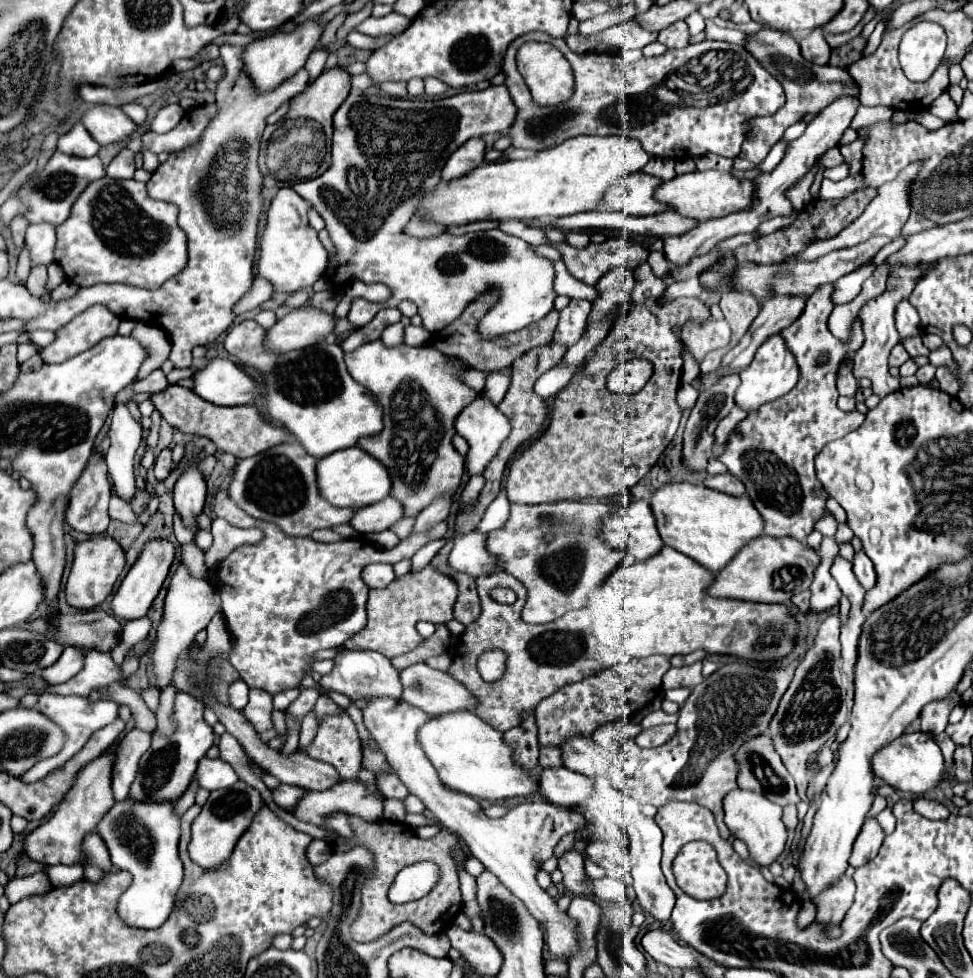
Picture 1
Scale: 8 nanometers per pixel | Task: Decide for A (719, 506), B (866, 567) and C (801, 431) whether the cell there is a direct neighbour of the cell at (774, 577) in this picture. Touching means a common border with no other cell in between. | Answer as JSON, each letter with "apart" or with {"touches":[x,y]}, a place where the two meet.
{"A":{"touches":[738,552]},"B":"apart","C":{"touches":[784,536]}}

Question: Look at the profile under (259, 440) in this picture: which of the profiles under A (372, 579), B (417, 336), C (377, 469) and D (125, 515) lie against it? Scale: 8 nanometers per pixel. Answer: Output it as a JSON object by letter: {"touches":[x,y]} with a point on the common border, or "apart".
{"A":"apart","B":"apart","C":"apart","D":"apart"}

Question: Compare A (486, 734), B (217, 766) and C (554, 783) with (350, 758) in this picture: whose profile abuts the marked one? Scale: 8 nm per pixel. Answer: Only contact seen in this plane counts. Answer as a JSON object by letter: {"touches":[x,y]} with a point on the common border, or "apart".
{"A":"apart","B":"apart","C":"apart"}

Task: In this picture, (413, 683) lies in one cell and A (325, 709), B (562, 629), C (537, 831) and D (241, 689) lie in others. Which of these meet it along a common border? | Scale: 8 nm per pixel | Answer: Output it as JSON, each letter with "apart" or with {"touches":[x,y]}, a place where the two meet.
{"A":"apart","B":{"touches":[466,687]},"C":{"touches":[415,706]},"D":"apart"}

